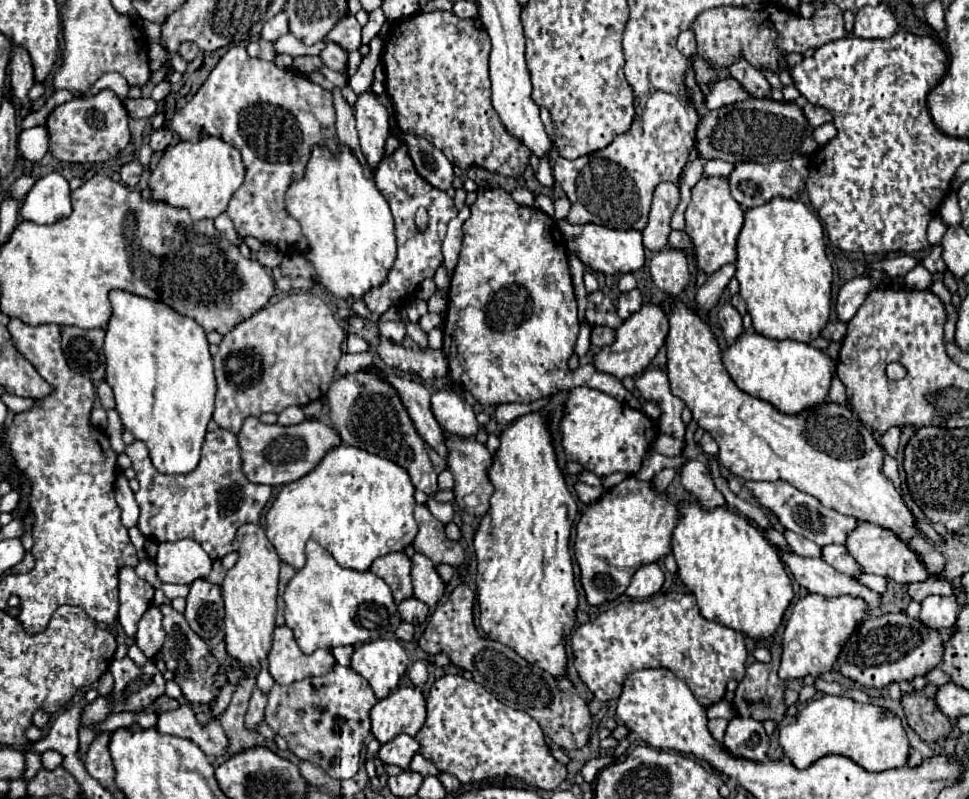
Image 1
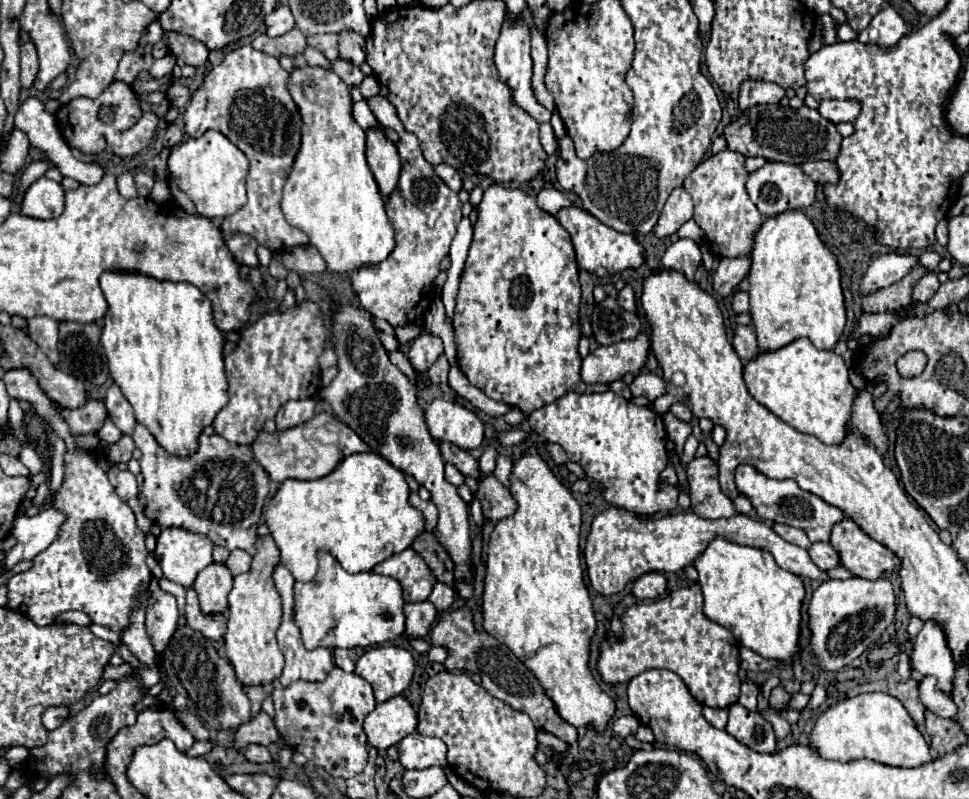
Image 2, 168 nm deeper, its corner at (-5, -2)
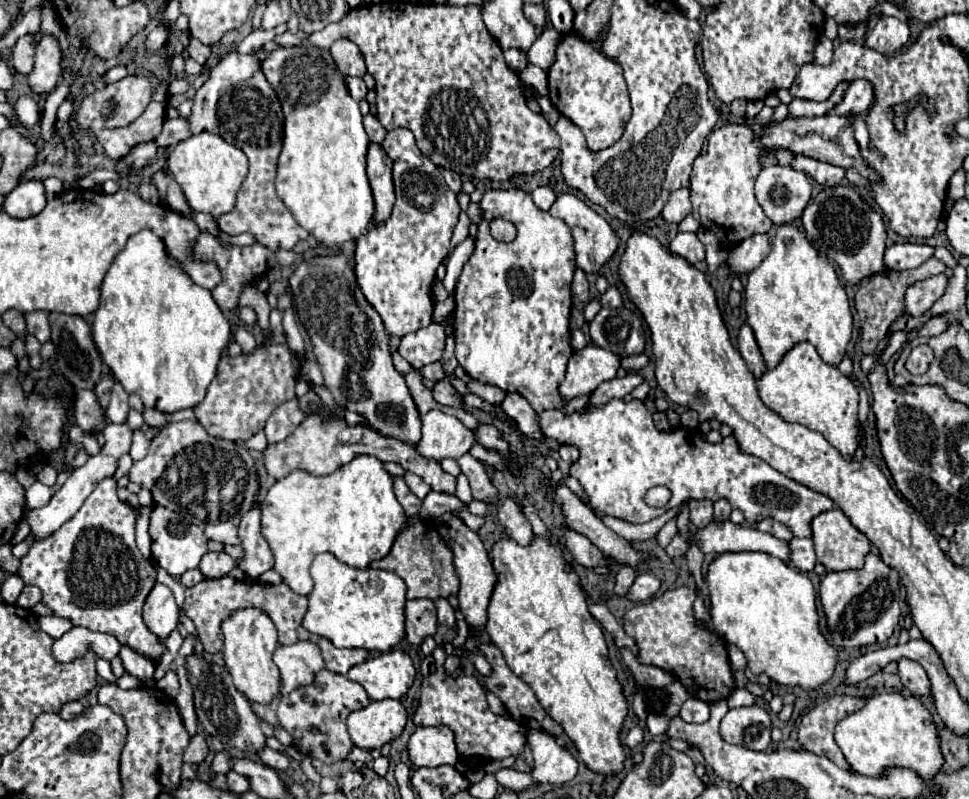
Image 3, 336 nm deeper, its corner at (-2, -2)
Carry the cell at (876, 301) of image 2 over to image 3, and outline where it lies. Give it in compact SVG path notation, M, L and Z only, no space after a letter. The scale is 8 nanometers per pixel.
M931 257L929 261L925 261L923 265L919 265L917 269L909 269L909 271L883 271L879 275L869 277L865 283L861 283L857 297L855 297L855 309L859 313L859 323L861 323L861 347L865 355L873 355L877 349L877 343L885 337L889 325L893 323L893 319L897 319L903 311L903 293L905 289L919 281L919 279L927 279L931 275L943 273L945 271L945 263Z

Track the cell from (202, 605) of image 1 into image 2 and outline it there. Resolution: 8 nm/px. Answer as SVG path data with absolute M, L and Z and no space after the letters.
M208 565L198 573L192 587L198 593L200 609L204 611L204 615L220 615L228 609L226 597L232 589L232 575L226 565Z

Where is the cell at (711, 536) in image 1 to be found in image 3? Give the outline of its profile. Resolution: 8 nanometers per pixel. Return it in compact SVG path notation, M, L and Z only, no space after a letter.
M721 553L709 565L707 583L711 591L711 619L715 631L721 633L727 643L737 645L743 651L747 667L755 675L765 673L781 685L799 685L801 689L815 689L831 679L837 663L837 647L833 647L821 633L815 587L805 573L767 553Z

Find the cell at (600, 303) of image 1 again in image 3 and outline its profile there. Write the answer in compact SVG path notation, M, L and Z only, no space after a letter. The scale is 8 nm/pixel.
M625 307L601 309L589 327L591 339L615 355L641 355L645 349L641 317Z

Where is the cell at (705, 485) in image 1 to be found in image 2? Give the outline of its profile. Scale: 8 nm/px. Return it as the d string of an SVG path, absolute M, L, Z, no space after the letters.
M710 457L692 459L688 463L686 475L690 485L692 511L696 515L702 519L730 519L738 515L732 499L720 491L718 467Z

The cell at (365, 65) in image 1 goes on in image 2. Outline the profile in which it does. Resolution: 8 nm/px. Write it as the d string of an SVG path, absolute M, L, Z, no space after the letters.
M374 95L368 97L366 103L370 105L370 111L380 121L380 125L390 127L400 135L400 181L386 199L386 211L396 229L396 247L386 261L370 269L354 271L350 279L360 305L368 313L386 319L392 327L404 327L416 323L430 305L432 283L440 273L440 261L448 255L450 241L456 235L456 225L462 219L462 201L454 191L446 187L446 183L434 173L432 165L422 157L416 135L404 129L396 115L396 107L390 103L390 99Z

